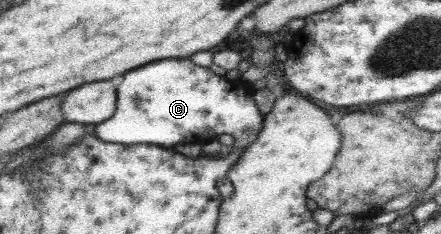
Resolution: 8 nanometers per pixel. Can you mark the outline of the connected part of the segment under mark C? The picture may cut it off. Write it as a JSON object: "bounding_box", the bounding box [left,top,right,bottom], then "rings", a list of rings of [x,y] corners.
{"bounding_box":[94,58,263,151],"rings":[[[189,58],[147,63],[124,73],[116,83],[116,111],[106,121],[94,124],[96,137],[106,143],[176,148],[184,142],[199,143],[226,133],[233,137],[230,148],[244,151],[263,126],[252,97],[255,90],[249,83],[241,79],[226,82],[223,76],[194,65]]]}

